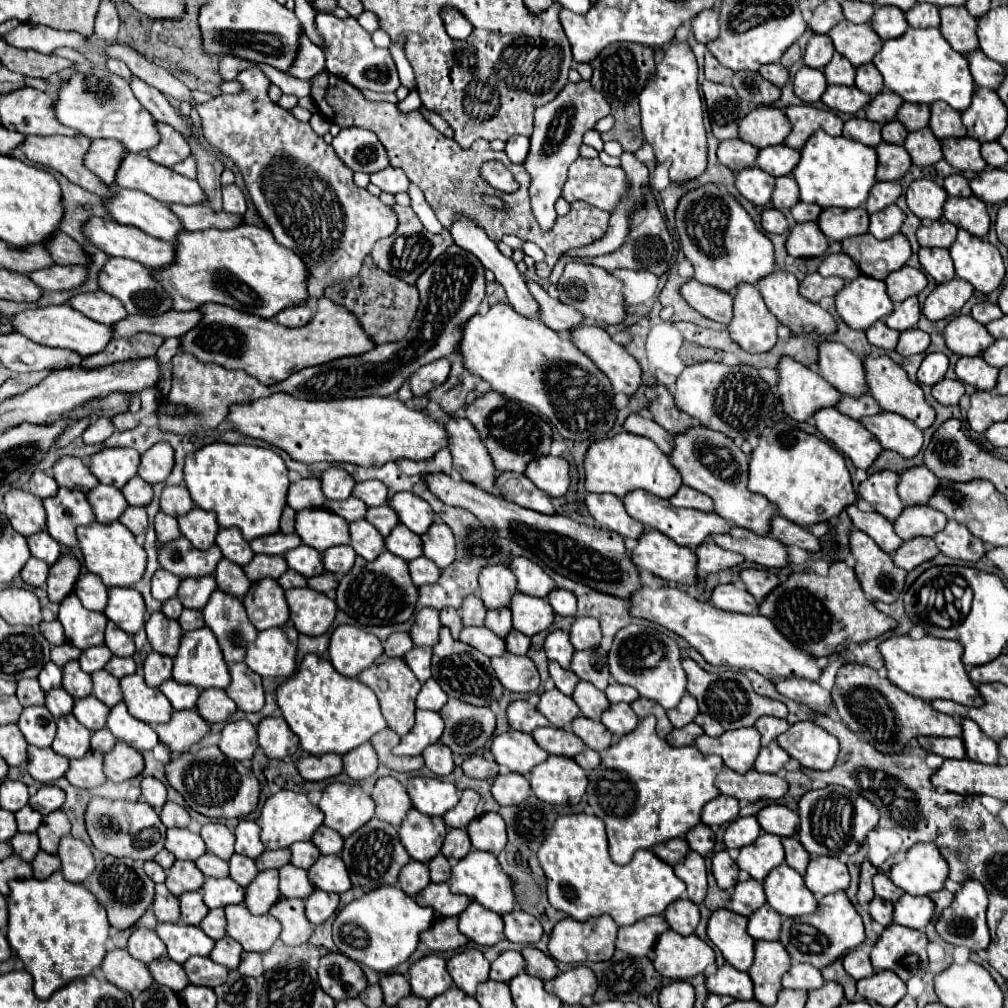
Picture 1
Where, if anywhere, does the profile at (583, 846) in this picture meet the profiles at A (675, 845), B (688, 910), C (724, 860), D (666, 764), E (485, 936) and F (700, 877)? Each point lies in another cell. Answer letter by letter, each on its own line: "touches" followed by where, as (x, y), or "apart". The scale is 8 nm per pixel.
A: touches (660, 859)
B: touches (672, 902)
C: apart
D: touches (607, 843)
E: apart
F: touches (680, 880)

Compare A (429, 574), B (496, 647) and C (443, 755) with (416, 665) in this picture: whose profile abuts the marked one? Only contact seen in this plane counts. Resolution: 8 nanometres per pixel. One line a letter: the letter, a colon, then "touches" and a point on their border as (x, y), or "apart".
A: apart
B: apart
C: apart

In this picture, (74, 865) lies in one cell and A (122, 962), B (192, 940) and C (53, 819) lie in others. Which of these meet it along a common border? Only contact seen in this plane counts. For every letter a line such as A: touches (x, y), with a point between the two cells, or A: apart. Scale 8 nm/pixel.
A: apart
B: apart
C: touches (59, 842)

